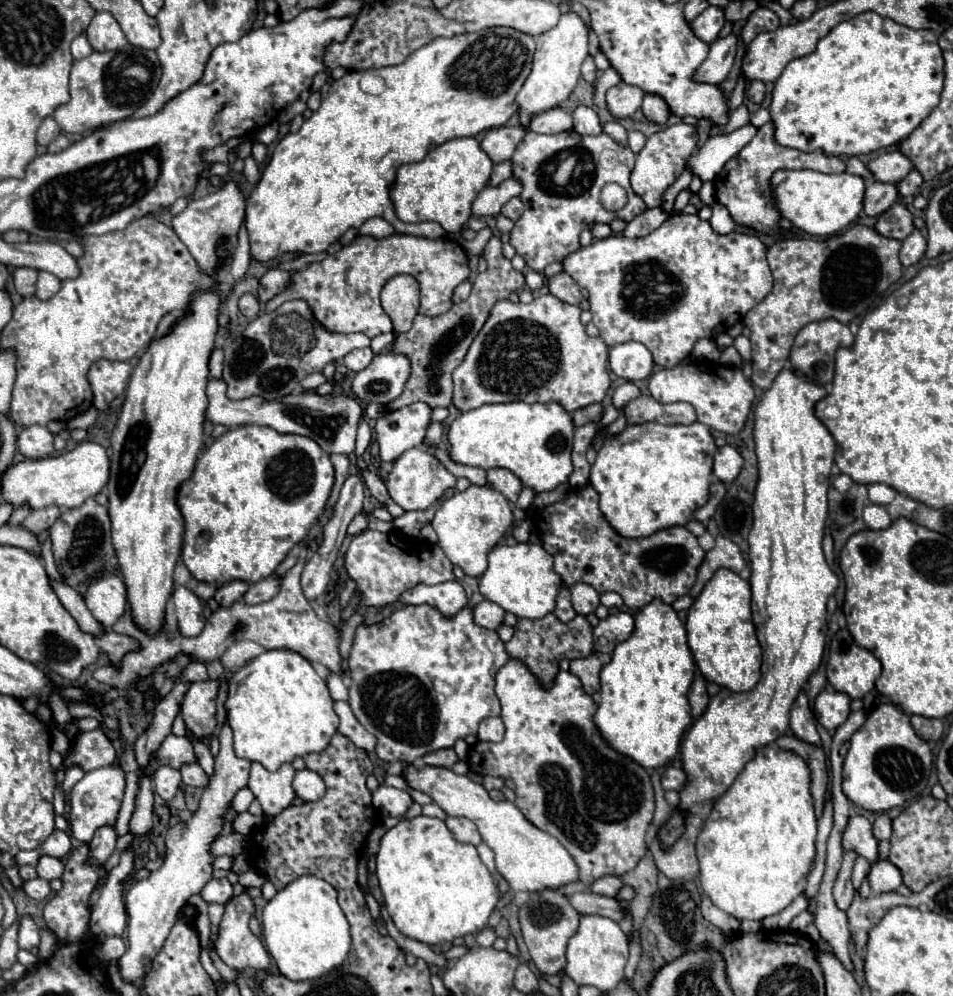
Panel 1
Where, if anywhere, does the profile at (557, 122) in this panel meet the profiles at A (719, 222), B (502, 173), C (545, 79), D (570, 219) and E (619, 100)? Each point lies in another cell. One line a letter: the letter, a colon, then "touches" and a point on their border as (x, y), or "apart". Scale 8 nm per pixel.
A: apart
B: apart
C: touches (540, 112)
D: touches (548, 133)
E: apart

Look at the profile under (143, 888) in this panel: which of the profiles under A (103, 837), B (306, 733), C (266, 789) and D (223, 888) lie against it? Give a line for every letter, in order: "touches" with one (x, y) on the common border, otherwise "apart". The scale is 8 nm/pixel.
A: apart
B: touches (233, 747)
C: touches (249, 774)
D: touches (204, 885)

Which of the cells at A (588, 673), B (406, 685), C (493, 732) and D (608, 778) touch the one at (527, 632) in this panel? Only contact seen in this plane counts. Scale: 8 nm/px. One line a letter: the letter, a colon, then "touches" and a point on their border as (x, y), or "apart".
A: touches (582, 657)
B: touches (506, 650)
C: apart
D: touches (534, 674)

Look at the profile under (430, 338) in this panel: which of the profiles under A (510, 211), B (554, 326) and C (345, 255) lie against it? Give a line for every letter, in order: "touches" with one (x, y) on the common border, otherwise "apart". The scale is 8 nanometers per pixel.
A: apart
B: touches (470, 346)
C: touches (435, 315)

